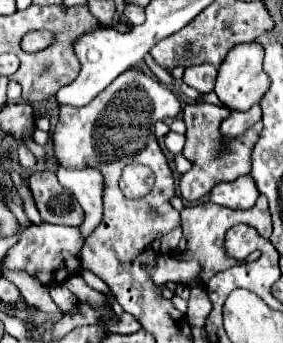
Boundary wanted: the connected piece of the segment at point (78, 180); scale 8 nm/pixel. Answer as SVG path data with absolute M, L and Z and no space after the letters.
M59 168L57 178L59 178L61 186L71 190L75 194L77 202L81 204L81 208L85 212L85 222L81 224L81 232L83 232L83 236L89 236L99 226L101 216L103 216L103 176L101 176L101 172L97 172L95 168Z

